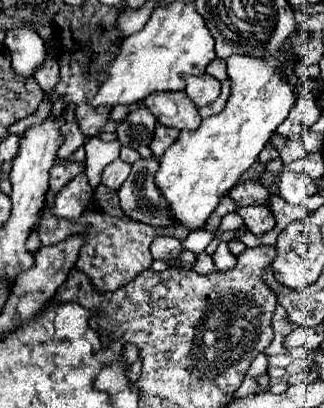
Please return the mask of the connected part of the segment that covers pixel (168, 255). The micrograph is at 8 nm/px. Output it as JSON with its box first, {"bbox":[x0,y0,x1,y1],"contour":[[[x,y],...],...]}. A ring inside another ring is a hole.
{"bbox":[150,237,182,263],"contour":[[[156,237],[150,247],[150,253],[154,259],[168,261],[168,263],[174,263],[176,257],[180,255],[180,251],[182,251],[182,245],[174,237]]]}

